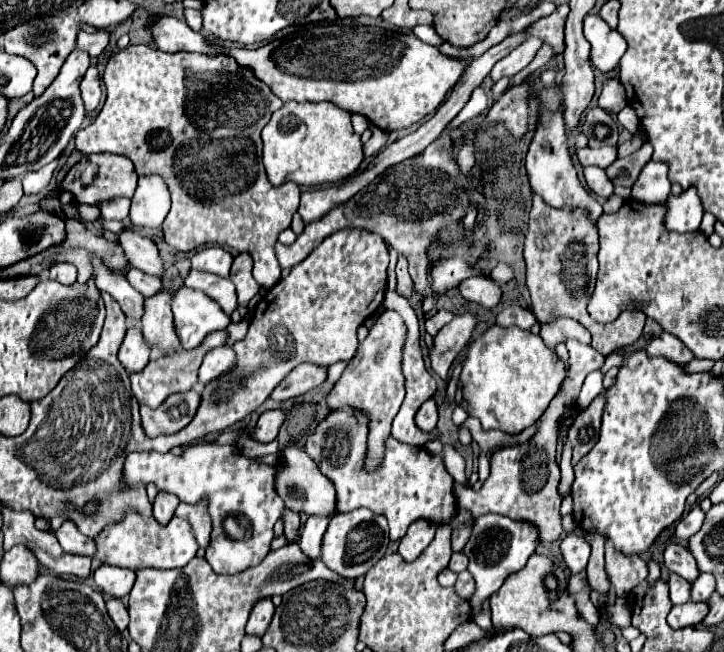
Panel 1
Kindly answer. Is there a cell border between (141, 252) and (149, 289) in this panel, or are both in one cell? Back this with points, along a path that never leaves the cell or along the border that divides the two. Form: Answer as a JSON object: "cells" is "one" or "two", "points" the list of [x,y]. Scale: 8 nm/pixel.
{"cells":"two","points":[[128,268],[134,267],[135,269],[140,269],[141,271],[143,271],[143,273],[147,273],[147,275],[162,278]]}

